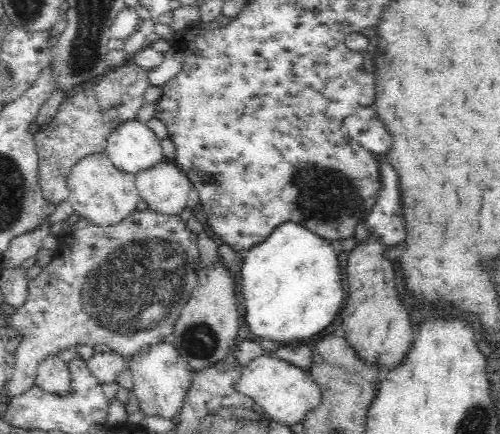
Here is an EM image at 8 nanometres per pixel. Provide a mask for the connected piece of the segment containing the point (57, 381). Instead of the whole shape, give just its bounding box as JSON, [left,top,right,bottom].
[36,355,71,395]

